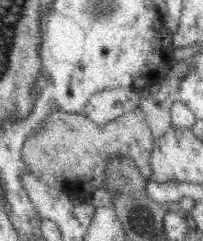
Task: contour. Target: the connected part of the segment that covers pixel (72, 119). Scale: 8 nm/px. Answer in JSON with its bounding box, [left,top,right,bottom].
[21,107,156,205]

